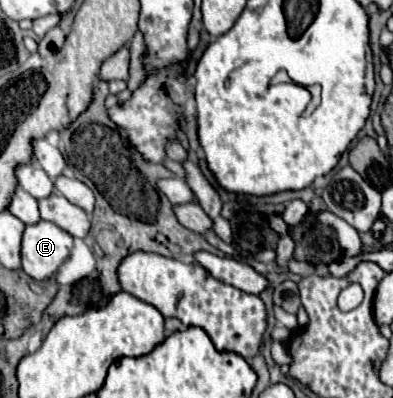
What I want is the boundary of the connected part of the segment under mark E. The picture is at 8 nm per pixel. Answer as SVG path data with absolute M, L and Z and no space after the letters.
M39 221L37 225L27 225L23 233L21 261L23 271L35 281L47 281L53 277L69 257L73 249L73 237L61 227Z

